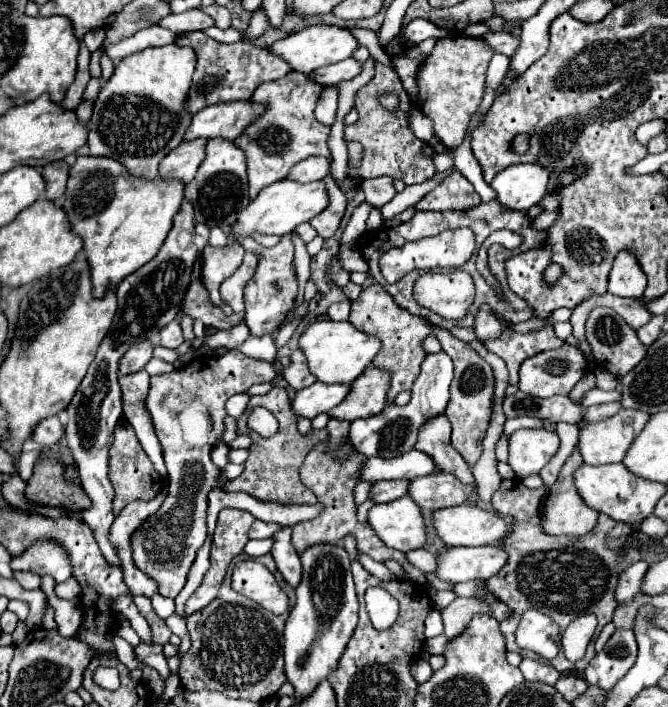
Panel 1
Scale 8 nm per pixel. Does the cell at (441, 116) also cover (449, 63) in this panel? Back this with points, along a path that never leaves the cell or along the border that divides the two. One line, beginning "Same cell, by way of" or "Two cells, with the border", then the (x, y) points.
Same cell, by way of (446, 87)

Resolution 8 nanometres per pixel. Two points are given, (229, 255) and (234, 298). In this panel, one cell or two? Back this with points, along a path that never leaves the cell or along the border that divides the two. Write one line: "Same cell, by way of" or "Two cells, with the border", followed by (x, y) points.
Two cells, with the border (234, 312), (221, 299), (220, 286), (225, 279), (231, 277), (241, 266), (246, 252)

